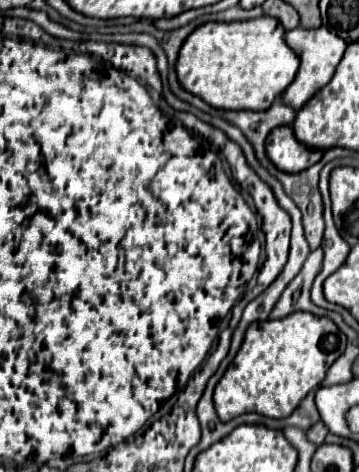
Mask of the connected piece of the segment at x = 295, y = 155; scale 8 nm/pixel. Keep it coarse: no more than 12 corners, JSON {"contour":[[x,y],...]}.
{"contour":[[293,127],[267,137],[269,159],[299,173],[323,157],[297,141]]}

